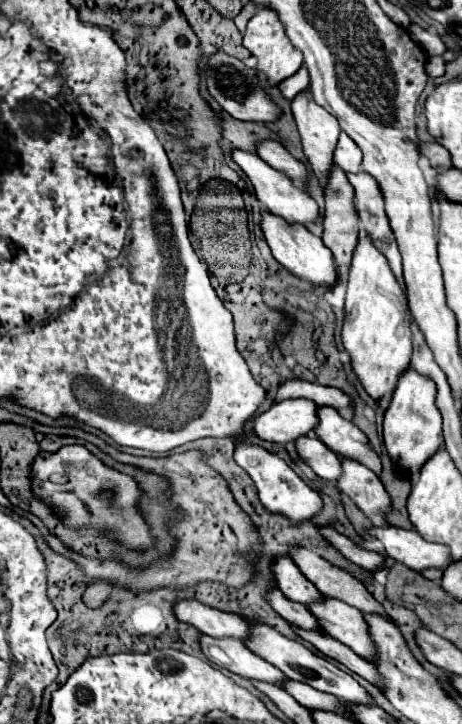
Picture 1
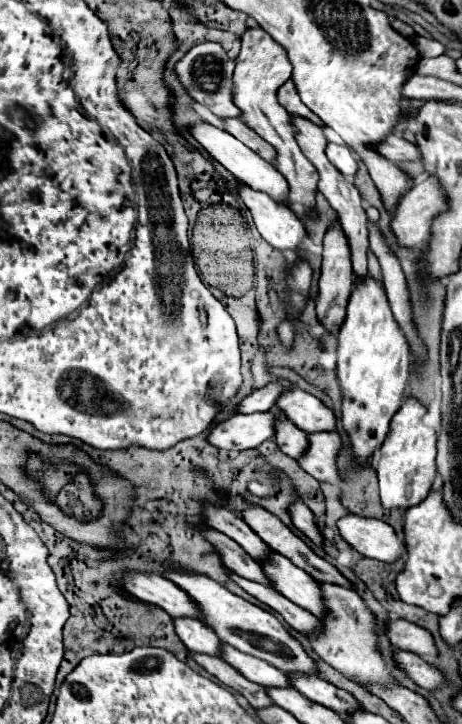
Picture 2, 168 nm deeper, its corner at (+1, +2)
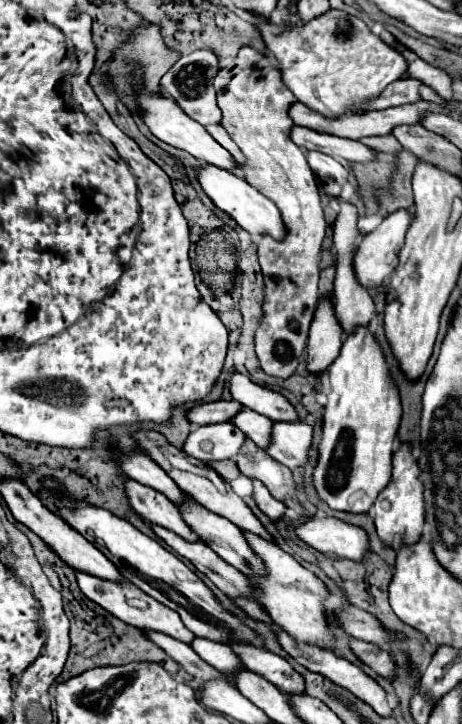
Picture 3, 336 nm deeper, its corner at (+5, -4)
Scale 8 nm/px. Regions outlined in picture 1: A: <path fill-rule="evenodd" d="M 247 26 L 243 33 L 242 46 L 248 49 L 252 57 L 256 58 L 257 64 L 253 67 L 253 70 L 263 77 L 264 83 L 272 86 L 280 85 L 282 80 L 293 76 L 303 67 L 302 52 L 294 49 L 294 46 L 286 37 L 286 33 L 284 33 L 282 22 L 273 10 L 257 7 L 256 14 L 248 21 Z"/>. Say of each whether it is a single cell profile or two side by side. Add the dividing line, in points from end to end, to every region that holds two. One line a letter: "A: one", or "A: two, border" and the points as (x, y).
A: one

